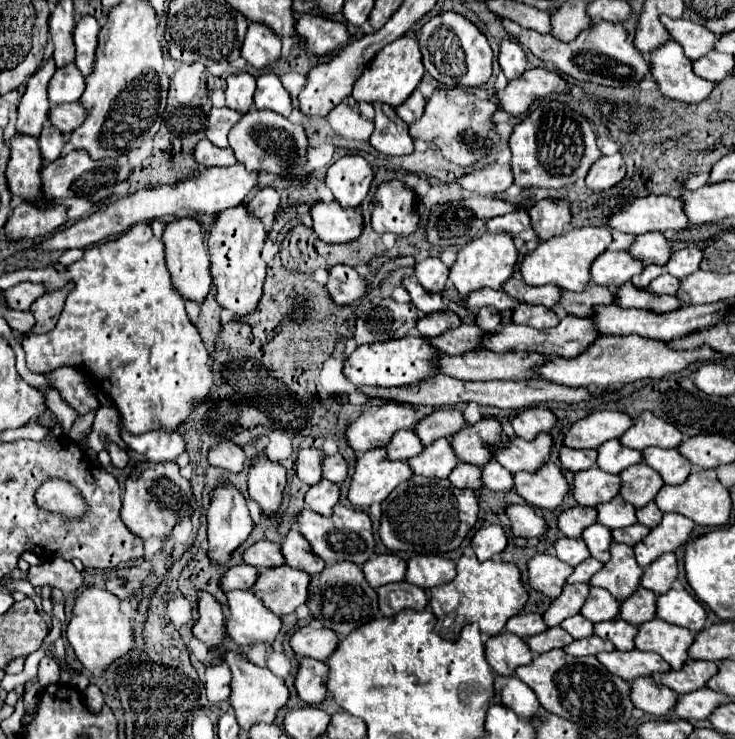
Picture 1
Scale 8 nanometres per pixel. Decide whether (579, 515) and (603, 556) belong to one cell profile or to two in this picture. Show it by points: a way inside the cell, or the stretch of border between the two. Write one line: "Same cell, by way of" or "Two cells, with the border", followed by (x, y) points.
Two cells, with the border (581, 538), (582, 534), (585, 533), (586, 528), (589, 528), (590, 526), (592, 526), (592, 524), (597, 523)

